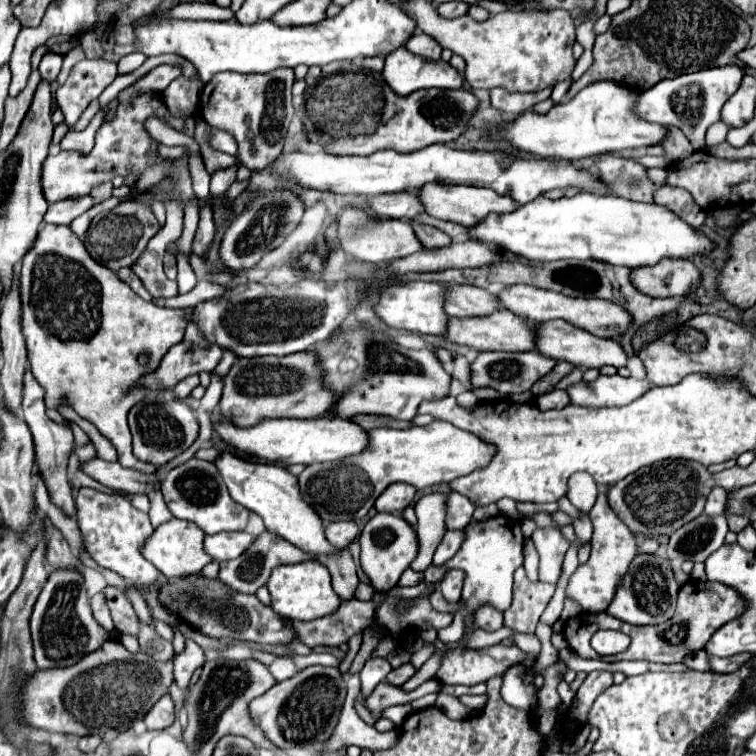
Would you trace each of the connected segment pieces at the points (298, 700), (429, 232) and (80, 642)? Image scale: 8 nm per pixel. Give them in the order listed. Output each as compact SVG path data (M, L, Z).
M306 667L294 677L276 683L270 691L250 701L248 711L254 725L264 731L264 737L276 747L304 747L326 743L340 719L340 709L346 699L346 681L336 667Z
M410 221L410 225L412 225L412 229L416 231L418 241L420 241L422 247L426 247L426 249L436 249L436 247L444 247L444 245L452 243L452 239L450 239L446 233L442 233L440 229L436 229L436 227L422 225L422 223L416 223L416 221Z
M54 569L50 573L34 605L30 629L34 643L34 661L38 669L70 667L88 653L96 651L106 639L110 639L110 631L106 631L92 615L88 591L84 587L84 575L76 569Z

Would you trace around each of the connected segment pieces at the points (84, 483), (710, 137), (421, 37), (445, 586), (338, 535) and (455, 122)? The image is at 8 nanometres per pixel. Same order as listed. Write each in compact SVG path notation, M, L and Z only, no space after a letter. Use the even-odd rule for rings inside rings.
M80 467L74 471L74 475L72 475L72 479L70 479L70 485L72 485L74 491L80 489L80 487L92 487L92 489L98 489L98 487L100 487L100 483L98 483L96 479L88 477Z
M718 121L716 125L712 125L708 129L708 133L706 133L706 145L708 147L714 147L714 145L724 143L726 141L726 133L728 133L728 127L722 121Z
M416 33L416 37L408 39L406 49L418 57L430 59L430 61L438 61L440 59L440 45L436 45L436 41L432 41L432 37L424 35L424 33Z
M450 569L442 583L440 583L440 591L444 595L446 601L450 603L458 603L460 601L460 591L462 591L462 583L464 583L464 571L460 569Z
M338 521L338 523L330 523L326 527L326 537L332 545L336 545L338 549L346 549L356 537L358 537L358 527L354 521Z
M340 73L328 79L330 87L324 87L324 79L310 89L306 97L306 127L312 143L322 145L332 155L372 155L380 149L394 149L398 153L412 153L432 143L456 141L468 127L468 121L478 111L478 97L468 89L420 89L408 97L398 97L388 89L380 73Z

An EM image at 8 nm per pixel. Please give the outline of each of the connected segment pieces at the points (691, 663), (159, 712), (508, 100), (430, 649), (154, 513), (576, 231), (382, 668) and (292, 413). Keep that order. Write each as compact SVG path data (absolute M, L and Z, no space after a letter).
M696 651L694 655L688 655L688 657L684 659L684 663L686 663L690 669L698 671L708 671L708 665L710 665L704 651Z
M164 695L144 717L144 723L148 727L148 731L160 731L166 729L174 723L176 713L174 713L174 701L170 695Z
M504 89L490 91L492 107L504 113L512 113L512 115L520 115L548 97L550 97L550 89L542 89L536 93L504 93Z
M433 645L424 646L422 649L411 655L410 663L419 669L430 657L435 653L436 649Z
M152 493L150 495L150 521L152 521L152 527L156 529L160 523L166 523L172 519L172 513L168 511L168 507L164 505L164 499L162 499L162 493Z
M578 193L574 197L562 197L562 199L546 199L536 197L534 201L520 205L516 213L508 215L490 215L486 221L470 229L470 237L478 241L494 243L502 251L512 251L516 255L528 257L530 261L558 261L558 259L596 259L610 265L624 265L628 269L636 267L652 267L660 263L662 259L688 259L696 255L708 255L716 243L706 237L702 231L696 231L690 227L684 219L680 219L674 211L670 211L664 205L658 203L638 203L628 201L624 197L614 195L590 195L590 193Z
M372 657L366 661L364 669L360 671L360 679L362 679L362 685L364 681L382 681L386 677L386 673L390 671L390 665L388 661L384 659L378 659L378 657Z
M312 353L284 357L238 357L224 377L220 415L234 427L252 427L264 419L312 419L324 417L332 407L334 395L322 389L320 369Z

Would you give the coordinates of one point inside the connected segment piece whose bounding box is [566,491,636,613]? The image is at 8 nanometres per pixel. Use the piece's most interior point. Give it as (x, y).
(594, 584)

